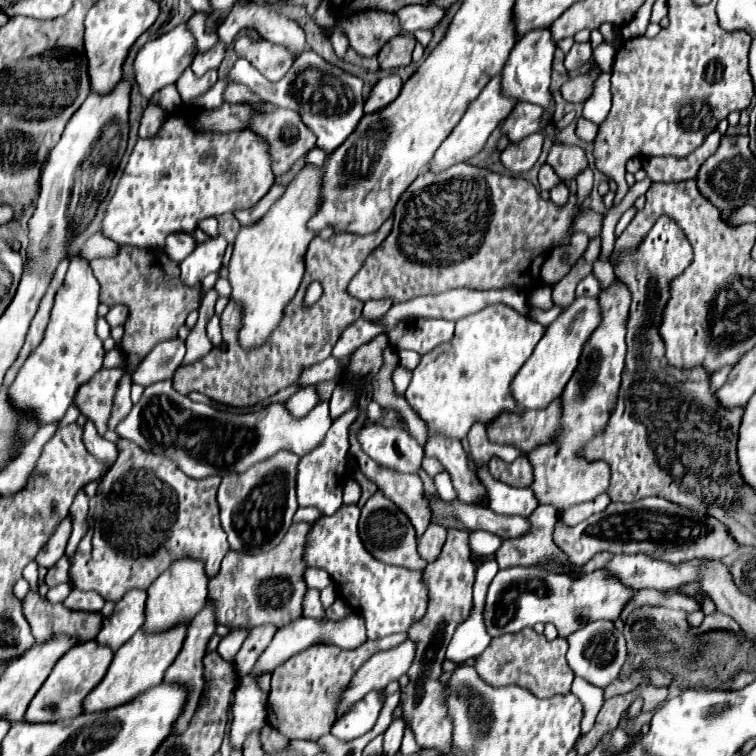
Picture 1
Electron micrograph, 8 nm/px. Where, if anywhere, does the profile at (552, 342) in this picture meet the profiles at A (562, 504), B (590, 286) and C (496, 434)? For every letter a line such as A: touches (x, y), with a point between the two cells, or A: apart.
A: touches (583, 346)
B: touches (587, 296)
C: touches (542, 409)

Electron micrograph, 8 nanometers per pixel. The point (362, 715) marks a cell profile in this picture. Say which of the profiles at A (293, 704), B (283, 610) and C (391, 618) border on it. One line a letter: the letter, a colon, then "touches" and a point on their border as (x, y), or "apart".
A: touches (332, 723)
B: apart
C: apart

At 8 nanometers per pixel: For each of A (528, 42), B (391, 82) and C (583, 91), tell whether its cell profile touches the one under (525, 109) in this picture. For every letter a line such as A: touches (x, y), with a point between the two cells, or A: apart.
A: touches (531, 103)
B: apart
C: apart

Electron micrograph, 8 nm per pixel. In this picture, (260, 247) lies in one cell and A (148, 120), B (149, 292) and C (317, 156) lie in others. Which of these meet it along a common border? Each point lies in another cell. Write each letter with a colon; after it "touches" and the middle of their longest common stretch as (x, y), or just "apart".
A: apart
B: apart
C: touches (314, 168)

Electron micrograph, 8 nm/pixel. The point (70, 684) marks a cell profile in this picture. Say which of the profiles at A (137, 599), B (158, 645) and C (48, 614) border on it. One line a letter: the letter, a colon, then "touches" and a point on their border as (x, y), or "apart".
A: touches (104, 645)
B: touches (97, 684)
C: touches (86, 641)

